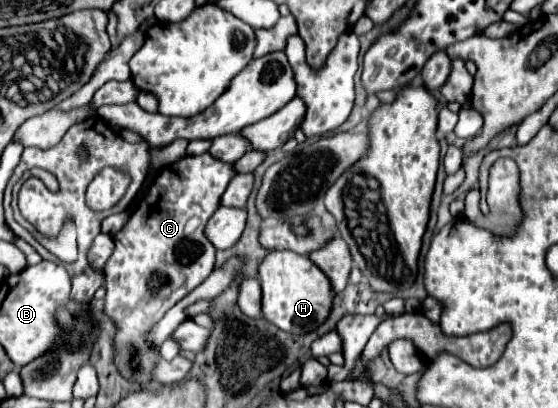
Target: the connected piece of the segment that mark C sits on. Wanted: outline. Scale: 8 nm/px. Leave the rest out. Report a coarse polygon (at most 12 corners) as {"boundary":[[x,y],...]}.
{"boundary":[[163,167],[105,265],[115,367],[151,383],[149,331],[201,285],[237,171]]}

